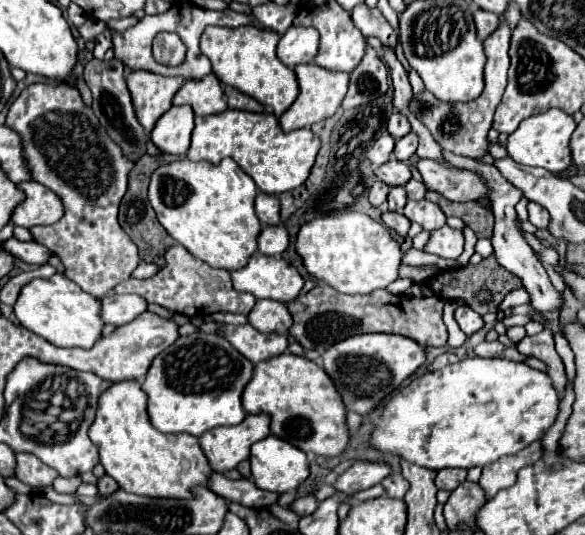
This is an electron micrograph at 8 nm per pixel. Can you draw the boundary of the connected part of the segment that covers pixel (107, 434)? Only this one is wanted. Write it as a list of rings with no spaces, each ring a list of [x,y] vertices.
[[[120,380],[102,392],[102,396],[98,398],[96,418],[94,418],[92,426],[88,428],[90,440],[98,446],[100,462],[102,462],[106,474],[112,476],[118,482],[118,486],[124,488],[126,492],[150,496],[150,498],[192,498],[190,488],[196,484],[206,486],[210,472],[212,472],[208,466],[208,460],[198,444],[198,438],[194,438],[192,434],[158,432],[150,424],[146,404],[148,404],[146,392],[142,390],[142,384],[138,380]]]

